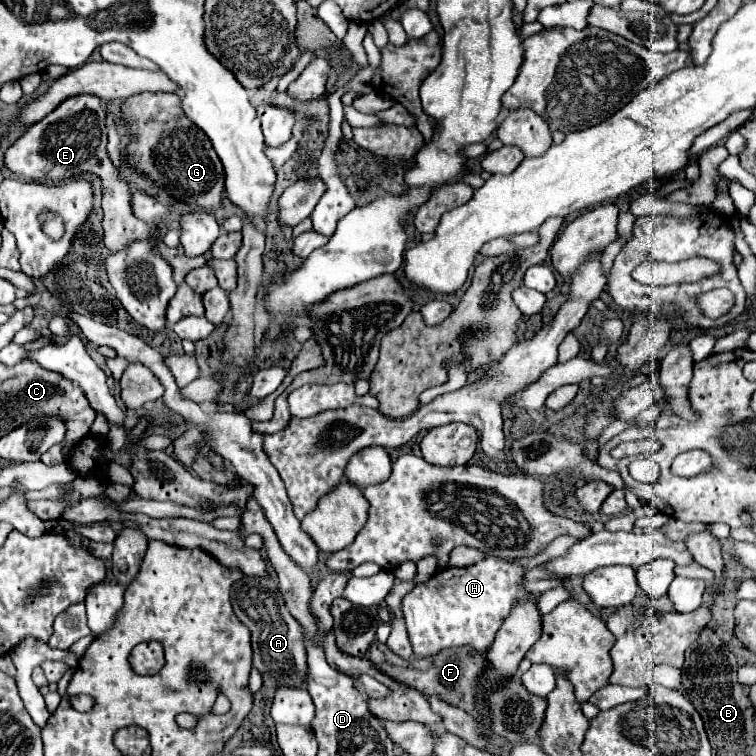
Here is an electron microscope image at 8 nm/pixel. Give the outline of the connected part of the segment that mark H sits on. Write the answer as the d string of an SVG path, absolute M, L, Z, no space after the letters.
M497 557L471 567L447 567L429 577L427 583L417 585L401 601L403 621L409 633L413 653L419 657L435 655L447 647L473 645L475 649L487 649L497 629L503 625L517 599L527 597L527 591L519 587L523 581L523 569L513 563L505 563Z

